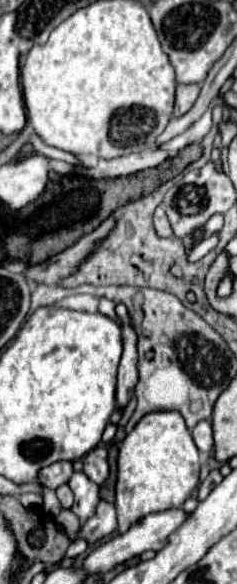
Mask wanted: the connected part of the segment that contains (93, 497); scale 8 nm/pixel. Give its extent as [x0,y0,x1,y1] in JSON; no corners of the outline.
[71,471,99,523]

